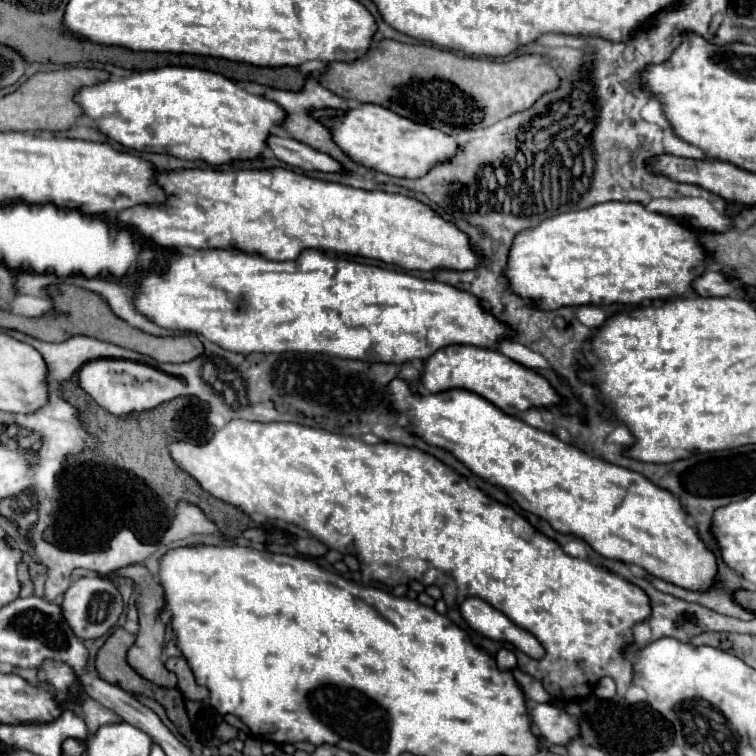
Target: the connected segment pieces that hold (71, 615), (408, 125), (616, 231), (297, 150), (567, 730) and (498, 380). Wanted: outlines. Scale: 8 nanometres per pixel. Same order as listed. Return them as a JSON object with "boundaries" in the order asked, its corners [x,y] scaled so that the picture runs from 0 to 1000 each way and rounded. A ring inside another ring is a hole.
{"boundaries":[[[[110,762],[99,767],[91,775],[91,780],[83,786],[81,804],[83,804],[83,817],[89,820],[99,841],[104,841],[107,847],[120,847],[120,844],[136,841],[152,828],[155,817],[163,810],[163,791],[149,767],[131,765],[131,762]]],[[[475,138],[459,146],[422,143],[414,148],[414,156],[438,175],[440,188],[464,212],[525,235],[554,235],[604,198],[599,180],[591,180],[570,167],[530,156],[528,151],[499,138]]],[[[800,267],[776,278],[745,280],[729,286],[710,299],[681,310],[665,365],[673,370],[676,386],[702,397],[713,410],[737,410],[742,405],[803,405],[803,402],[845,402],[851,394],[885,394],[914,386],[914,373],[933,357],[933,336],[925,325],[922,307],[903,299],[888,286],[856,280],[837,267]]],[[[377,175],[356,177],[353,193],[358,201],[377,217],[393,220],[401,225],[425,225],[425,228],[451,228],[451,217],[443,214],[438,206],[417,201],[414,196],[382,183]]],[[[708,931],[700,937],[700,950],[713,971],[726,984],[747,987],[755,976],[766,974],[766,960],[750,947],[747,939],[731,931]]],[[[612,455],[589,458],[562,476],[560,495],[557,495],[557,513],[562,513],[565,519],[615,513],[639,524],[642,529],[655,534],[660,542],[676,550],[684,550],[700,540],[729,537],[739,532],[737,519],[710,492],[697,489],[694,484],[684,481],[681,476],[665,471],[657,463],[634,460],[634,458],[612,458]]]]}

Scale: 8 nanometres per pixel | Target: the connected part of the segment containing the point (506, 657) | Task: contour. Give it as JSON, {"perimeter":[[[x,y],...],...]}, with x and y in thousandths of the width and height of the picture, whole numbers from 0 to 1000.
{"perimeter":[[[660,860],[660,865],[655,868],[655,873],[657,873],[657,881],[660,884],[665,884],[665,886],[679,886],[681,881],[684,881],[684,870],[681,870],[681,865],[676,862],[676,860]]]}

